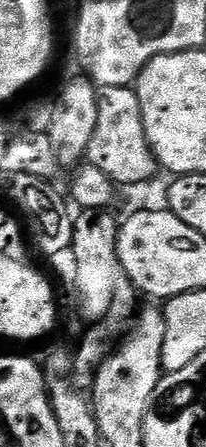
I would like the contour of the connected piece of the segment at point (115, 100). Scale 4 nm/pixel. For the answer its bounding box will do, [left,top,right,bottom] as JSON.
[87,87,158,188]

